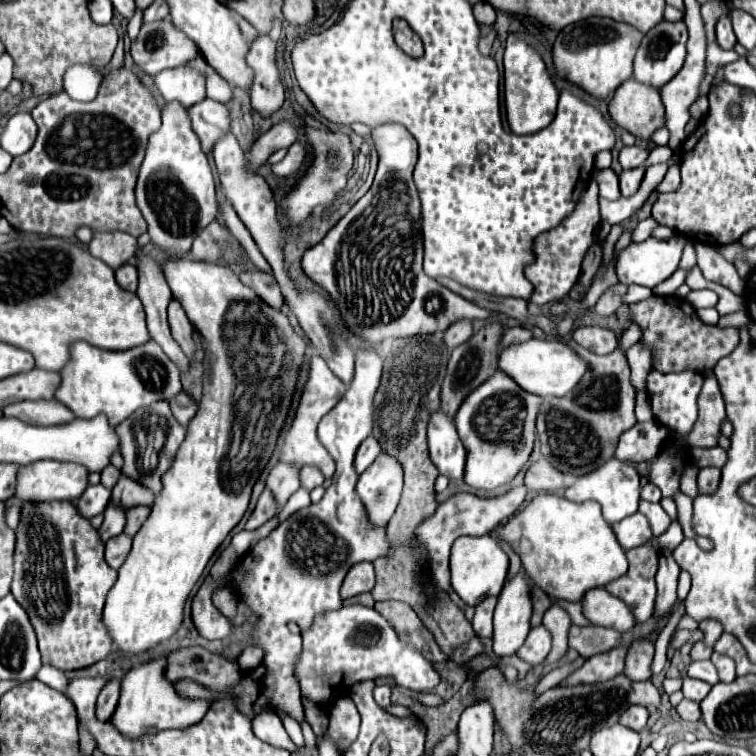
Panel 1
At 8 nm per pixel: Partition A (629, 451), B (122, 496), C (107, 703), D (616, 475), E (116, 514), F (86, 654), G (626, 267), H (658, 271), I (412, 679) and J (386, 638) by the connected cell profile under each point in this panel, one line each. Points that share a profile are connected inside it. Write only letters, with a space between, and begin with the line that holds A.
A
B
C
D
E
F
G H
I J

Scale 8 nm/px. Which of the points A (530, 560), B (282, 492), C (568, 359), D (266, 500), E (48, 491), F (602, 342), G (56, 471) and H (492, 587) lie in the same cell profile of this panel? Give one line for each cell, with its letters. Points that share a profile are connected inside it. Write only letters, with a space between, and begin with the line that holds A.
A
B
C
D
E G
F
H

